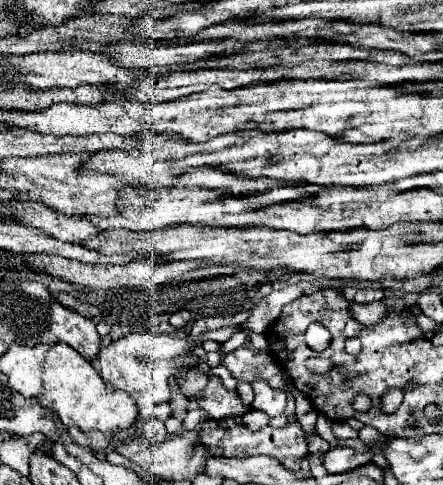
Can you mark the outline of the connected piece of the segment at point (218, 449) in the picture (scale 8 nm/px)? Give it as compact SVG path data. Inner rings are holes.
M222 419L222 421L208 421L204 423L202 431L200 431L200 441L208 447L208 451L216 457L236 457L236 459L244 459L244 457L252 457L252 455L268 455L274 457L278 461L286 461L286 459L302 459L308 453L308 441L306 441L306 433L300 427L298 421L282 427L282 429L274 429L274 427L264 427L256 433L252 433L246 425L238 425L234 419Z

